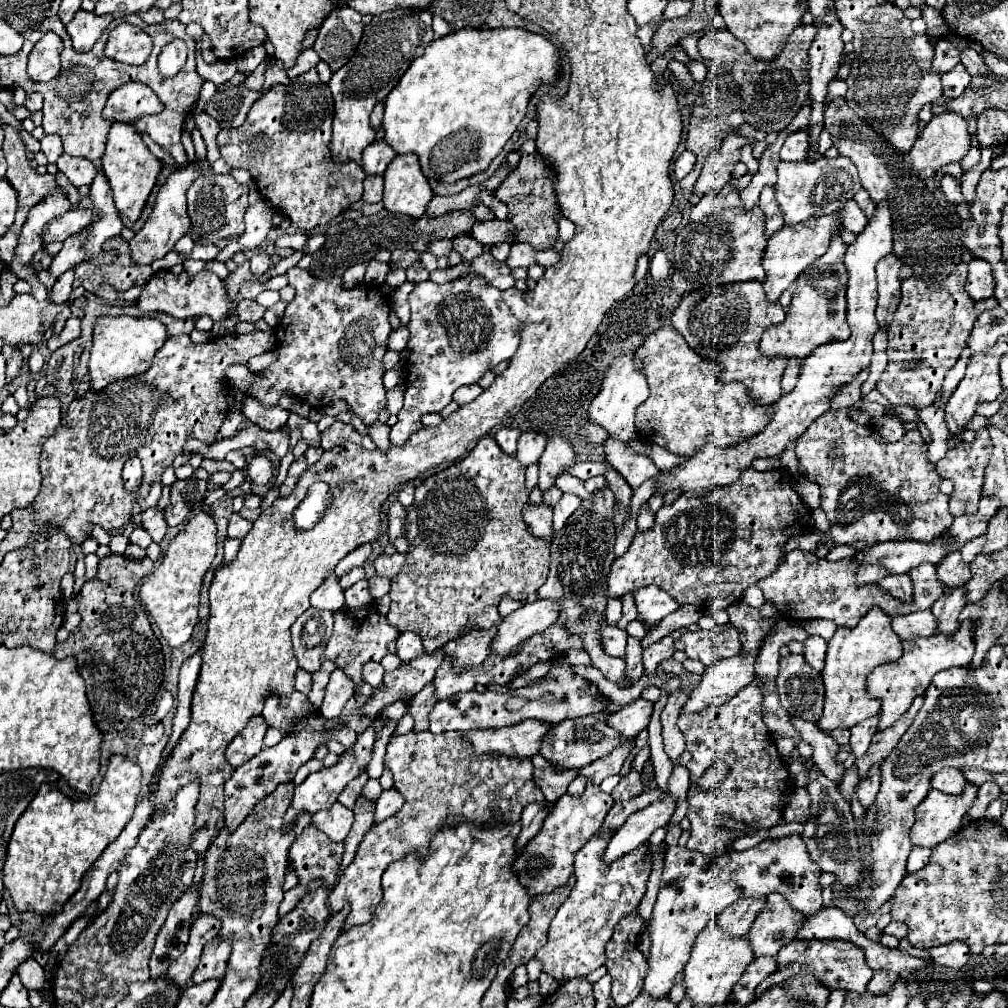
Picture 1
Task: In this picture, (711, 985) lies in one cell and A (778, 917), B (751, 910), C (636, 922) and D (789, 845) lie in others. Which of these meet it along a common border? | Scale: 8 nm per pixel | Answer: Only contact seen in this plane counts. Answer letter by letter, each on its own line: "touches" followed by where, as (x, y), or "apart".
A: touches (751, 946)
B: touches (727, 932)
C: apart
D: touches (694, 943)

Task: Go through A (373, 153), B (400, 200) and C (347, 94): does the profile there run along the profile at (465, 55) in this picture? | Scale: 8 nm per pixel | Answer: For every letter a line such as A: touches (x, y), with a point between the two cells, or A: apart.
A: touches (390, 146)
B: touches (419, 162)
C: touches (408, 68)

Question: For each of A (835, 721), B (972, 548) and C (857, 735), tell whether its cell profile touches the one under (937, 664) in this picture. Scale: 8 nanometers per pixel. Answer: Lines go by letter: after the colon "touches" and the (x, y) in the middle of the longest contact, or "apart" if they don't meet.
A: touches (872, 671)
B: apart
C: touches (878, 721)

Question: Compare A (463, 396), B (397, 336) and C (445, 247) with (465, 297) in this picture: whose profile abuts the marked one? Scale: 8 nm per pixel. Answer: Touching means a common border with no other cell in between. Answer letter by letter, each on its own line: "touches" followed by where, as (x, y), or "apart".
A: touches (461, 386)
B: touches (409, 335)
C: apart

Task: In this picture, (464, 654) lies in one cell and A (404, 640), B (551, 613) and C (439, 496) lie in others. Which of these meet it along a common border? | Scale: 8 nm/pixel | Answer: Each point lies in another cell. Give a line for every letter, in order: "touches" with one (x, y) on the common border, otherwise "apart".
A: apart
B: touches (493, 640)
C: touches (469, 631)

